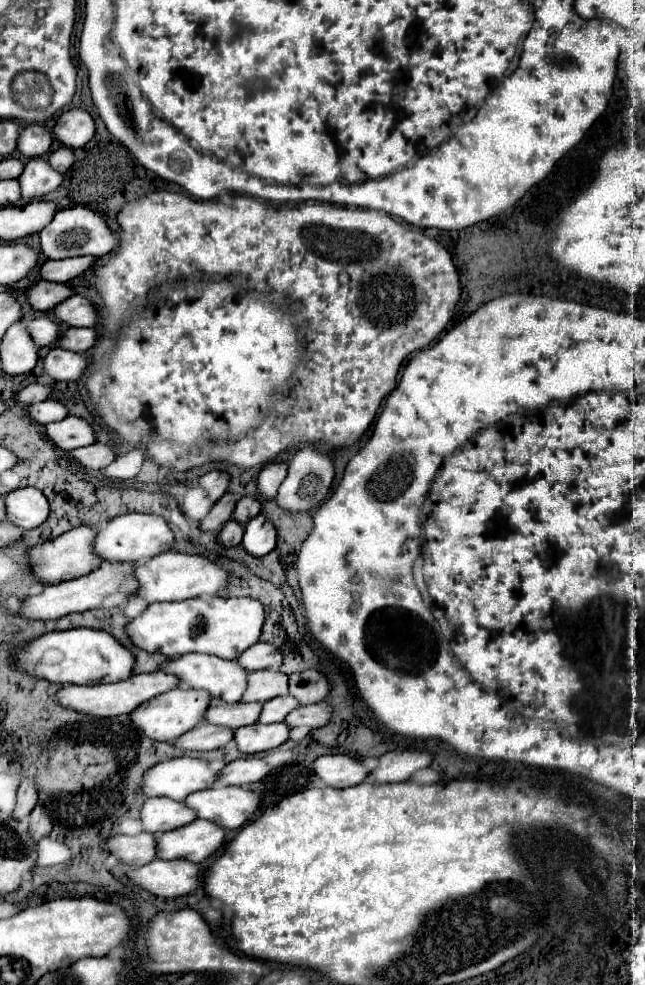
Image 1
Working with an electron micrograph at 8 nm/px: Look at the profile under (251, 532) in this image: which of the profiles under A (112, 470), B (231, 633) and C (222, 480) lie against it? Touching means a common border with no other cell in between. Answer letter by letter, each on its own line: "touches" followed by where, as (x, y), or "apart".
A: apart
B: apart
C: apart

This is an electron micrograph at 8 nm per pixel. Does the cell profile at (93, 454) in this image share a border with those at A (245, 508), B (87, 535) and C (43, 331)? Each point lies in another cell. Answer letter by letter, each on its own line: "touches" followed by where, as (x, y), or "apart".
A: apart
B: apart
C: apart

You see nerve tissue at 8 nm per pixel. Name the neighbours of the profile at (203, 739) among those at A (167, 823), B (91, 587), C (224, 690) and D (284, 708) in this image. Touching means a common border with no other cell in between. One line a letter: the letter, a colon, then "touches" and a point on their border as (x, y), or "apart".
A: apart
B: apart
C: apart
D: apart

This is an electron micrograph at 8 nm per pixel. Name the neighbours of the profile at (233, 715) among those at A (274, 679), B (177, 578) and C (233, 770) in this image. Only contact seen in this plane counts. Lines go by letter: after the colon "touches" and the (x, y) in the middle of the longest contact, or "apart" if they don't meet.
A: touches (251, 701)
B: apart
C: apart

